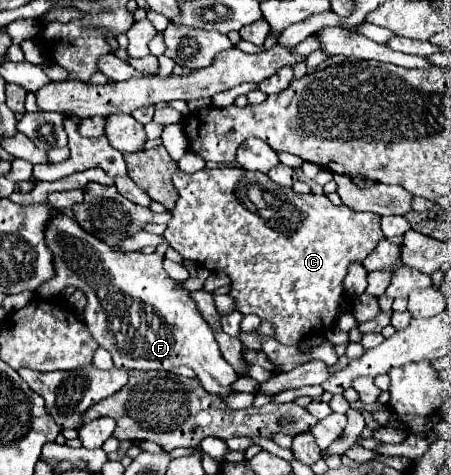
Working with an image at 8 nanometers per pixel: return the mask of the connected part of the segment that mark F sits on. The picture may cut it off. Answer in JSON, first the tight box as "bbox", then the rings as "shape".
{"bbox":[35,211,237,397],"shape":[[[53,211],[47,227],[45,227],[45,243],[53,253],[53,265],[55,275],[45,281],[35,293],[39,297],[55,297],[61,289],[73,285],[81,289],[87,295],[87,307],[85,307],[85,325],[89,327],[89,333],[95,337],[95,341],[107,349],[113,357],[113,365],[119,369],[143,369],[143,371],[171,371],[173,367],[187,365],[197,373],[199,383],[211,391],[225,397],[231,393],[231,383],[237,379],[235,369],[223,359],[219,353],[217,341],[211,333],[211,327],[199,317],[199,311],[195,309],[195,303],[187,297],[185,289],[175,287],[175,281],[167,277],[163,271],[163,257],[157,253],[143,255],[143,253],[123,253],[113,251],[103,241],[95,239],[93,235],[85,233],[77,221],[63,211]]]}

